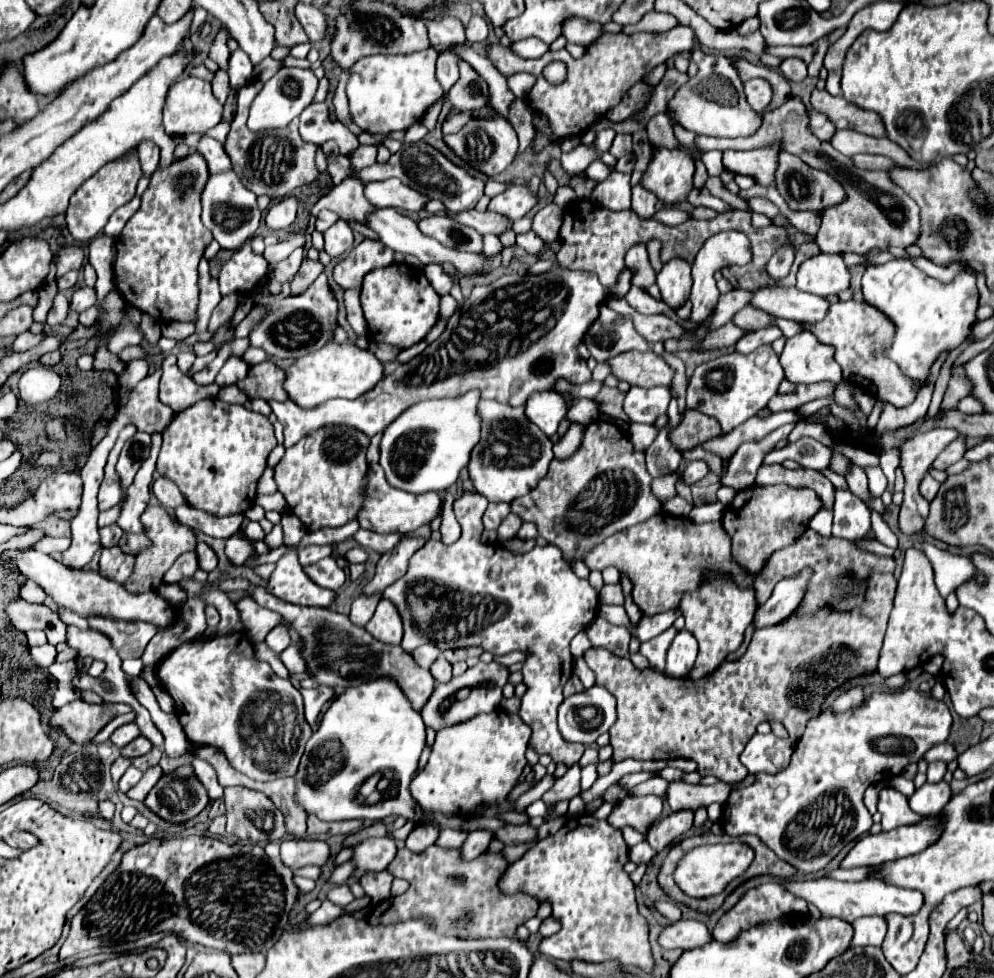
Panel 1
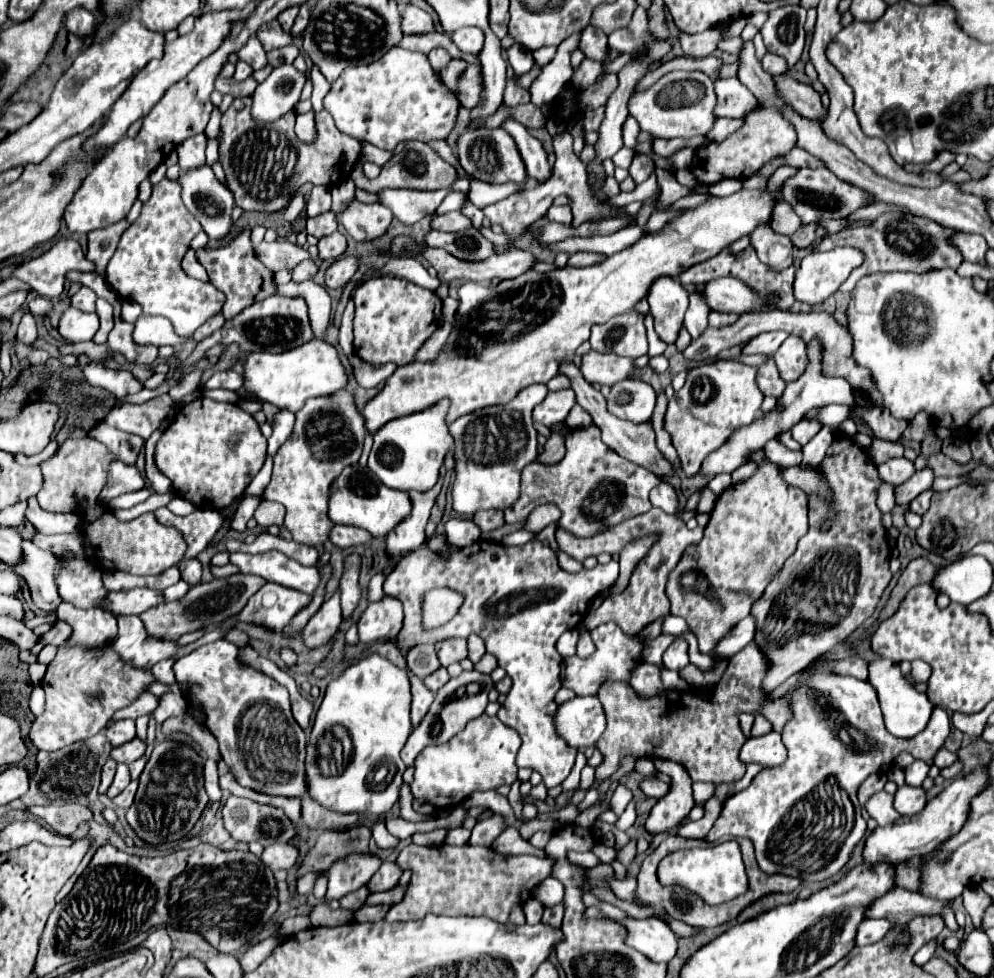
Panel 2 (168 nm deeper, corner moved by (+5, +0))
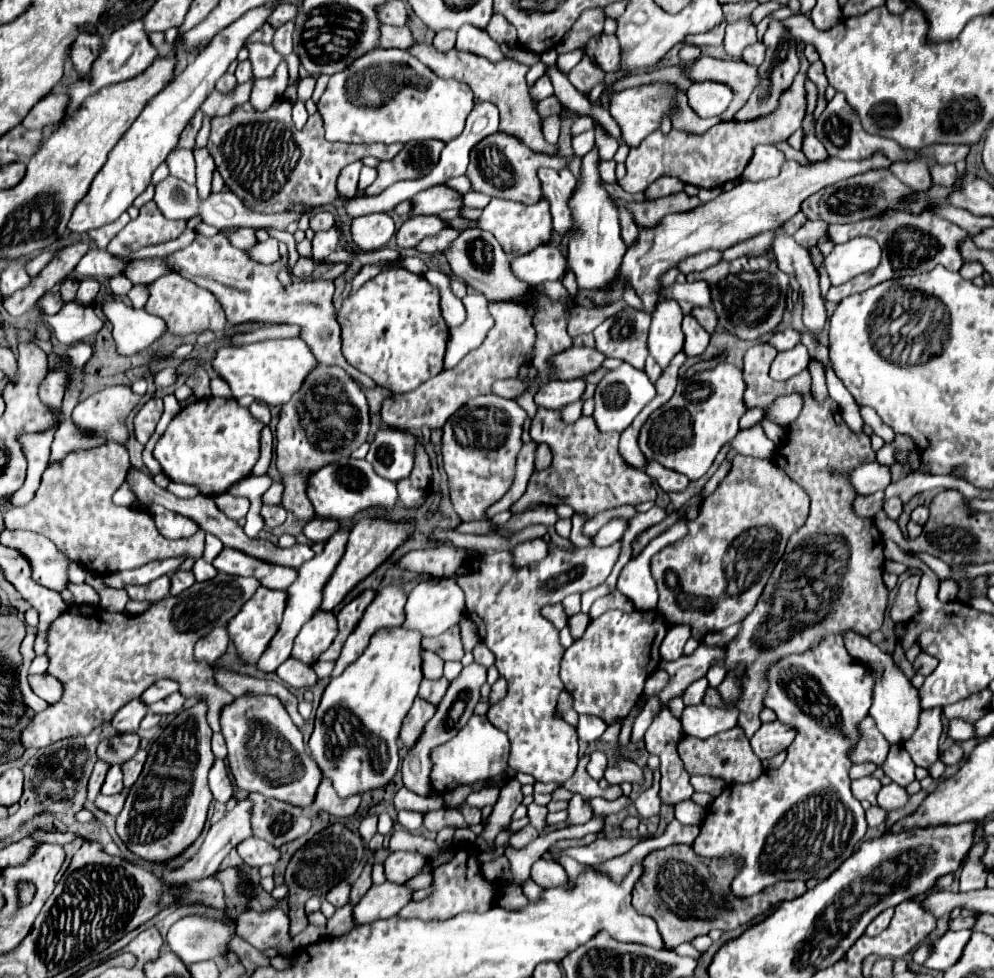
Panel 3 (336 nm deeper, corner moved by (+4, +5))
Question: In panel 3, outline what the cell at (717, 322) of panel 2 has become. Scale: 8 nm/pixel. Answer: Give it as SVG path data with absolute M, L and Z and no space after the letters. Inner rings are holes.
M694 308L690 314L704 326L706 332L710 332L710 334L716 332L718 314L714 314L714 308Z

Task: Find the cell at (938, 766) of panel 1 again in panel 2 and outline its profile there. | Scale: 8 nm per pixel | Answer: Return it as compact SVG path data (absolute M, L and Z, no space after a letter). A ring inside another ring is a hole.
M913 761L909 767L903 769L903 773L905 773L905 783L911 785L911 787L921 787L923 779L927 777L927 771L929 771L929 767L925 767L925 763Z

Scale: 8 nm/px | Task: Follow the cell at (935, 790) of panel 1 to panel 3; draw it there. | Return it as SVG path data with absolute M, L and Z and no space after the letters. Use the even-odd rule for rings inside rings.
M888 784L888 786L882 786L882 790L878 792L878 804L880 808L884 808L886 812L892 812L892 810L898 810L902 808L906 802L908 802L908 792L906 788L898 786L898 784Z

